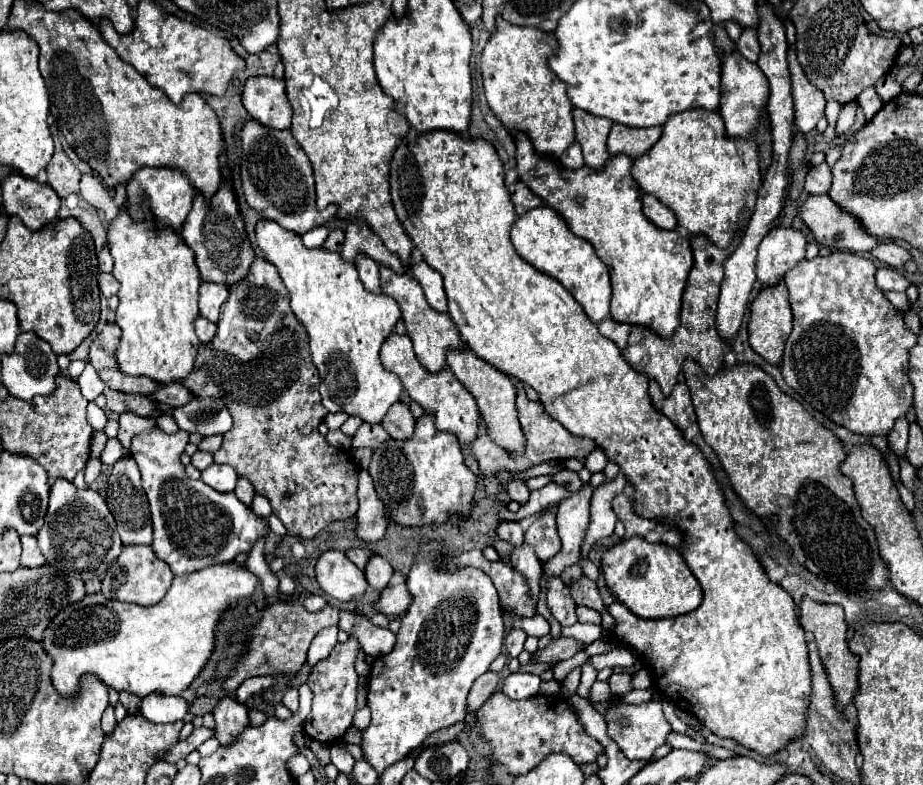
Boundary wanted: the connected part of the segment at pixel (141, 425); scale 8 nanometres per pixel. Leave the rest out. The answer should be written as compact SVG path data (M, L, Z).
M123 412L119 416L119 434L117 434L117 440L121 442L123 446L123 458L129 458L129 446L131 446L131 438L139 432L145 432L149 428L153 428L153 420L149 418L141 418L141 416L135 416L131 412Z

